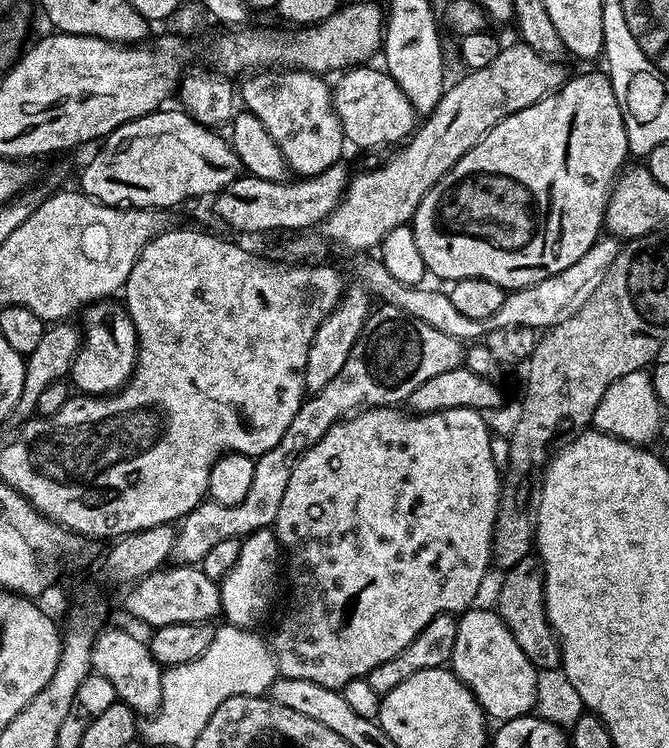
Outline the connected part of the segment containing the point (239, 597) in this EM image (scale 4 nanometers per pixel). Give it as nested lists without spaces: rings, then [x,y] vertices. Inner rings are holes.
[[[261,530],[243,537],[240,553],[232,569],[219,581],[220,606],[227,623],[237,628],[251,629],[268,612],[272,599],[276,596],[276,575],[282,572],[282,549],[275,531]]]

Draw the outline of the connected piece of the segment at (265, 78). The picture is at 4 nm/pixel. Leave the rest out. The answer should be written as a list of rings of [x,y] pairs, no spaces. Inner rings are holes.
[[[272,66],[267,70],[257,71],[248,78],[249,80],[241,88],[239,85],[239,99],[247,111],[254,113],[268,127],[268,133],[272,135],[274,142],[282,150],[284,160],[297,177],[316,176],[341,159],[340,151],[346,148],[344,128],[340,125],[335,108],[332,107],[332,88],[324,81],[327,79],[323,75],[303,72],[300,68]]]

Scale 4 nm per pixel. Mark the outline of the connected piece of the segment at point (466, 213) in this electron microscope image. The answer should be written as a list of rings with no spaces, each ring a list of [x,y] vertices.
[[[603,71],[600,72],[584,72],[581,76],[576,76],[569,79],[557,92],[551,92],[548,96],[543,96],[538,102],[534,102],[534,106],[526,106],[526,110],[518,110],[518,114],[510,114],[510,118],[506,118],[502,122],[498,122],[498,126],[494,126],[487,132],[475,146],[467,152],[460,161],[457,162],[452,169],[446,173],[443,178],[438,181],[430,189],[427,194],[422,198],[422,202],[418,206],[418,210],[412,215],[410,221],[410,227],[414,234],[414,242],[418,242],[418,254],[422,254],[422,262],[424,263],[425,269],[429,273],[432,272],[440,280],[448,280],[447,282],[455,282],[462,279],[485,279],[486,282],[496,283],[502,289],[513,290],[526,287],[532,287],[538,282],[542,282],[543,279],[550,278],[551,275],[558,274],[559,271],[566,270],[568,266],[573,266],[574,262],[581,258],[582,254],[586,254],[588,250],[597,240],[602,236],[602,229],[604,228],[604,211],[607,209],[609,202],[609,193],[612,191],[612,187],[616,182],[618,176],[620,176],[622,169],[625,167],[626,162],[624,159],[629,159],[630,153],[628,151],[628,135],[626,134],[626,126],[624,125],[624,119],[622,118],[622,110],[618,106],[618,98],[614,94],[612,89],[612,82],[608,79],[607,75]]]

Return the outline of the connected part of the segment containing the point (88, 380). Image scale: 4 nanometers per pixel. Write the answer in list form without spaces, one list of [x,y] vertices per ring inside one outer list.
[[[93,302],[83,309],[80,353],[72,364],[70,380],[84,394],[112,394],[128,383],[132,369],[138,363],[136,328],[123,303]]]

